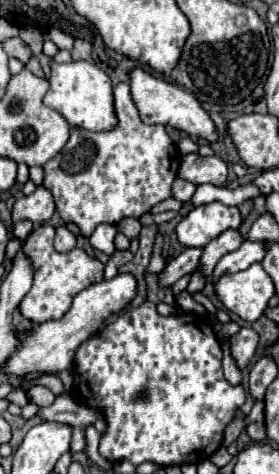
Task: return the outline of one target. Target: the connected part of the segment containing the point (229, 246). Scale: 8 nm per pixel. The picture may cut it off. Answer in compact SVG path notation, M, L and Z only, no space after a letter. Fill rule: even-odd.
M227 229L223 231L223 235L215 237L205 249L203 249L203 257L201 257L201 269L205 273L205 277L211 277L211 271L215 269L215 263L229 251L239 249L239 245L243 243L243 237L237 229Z

